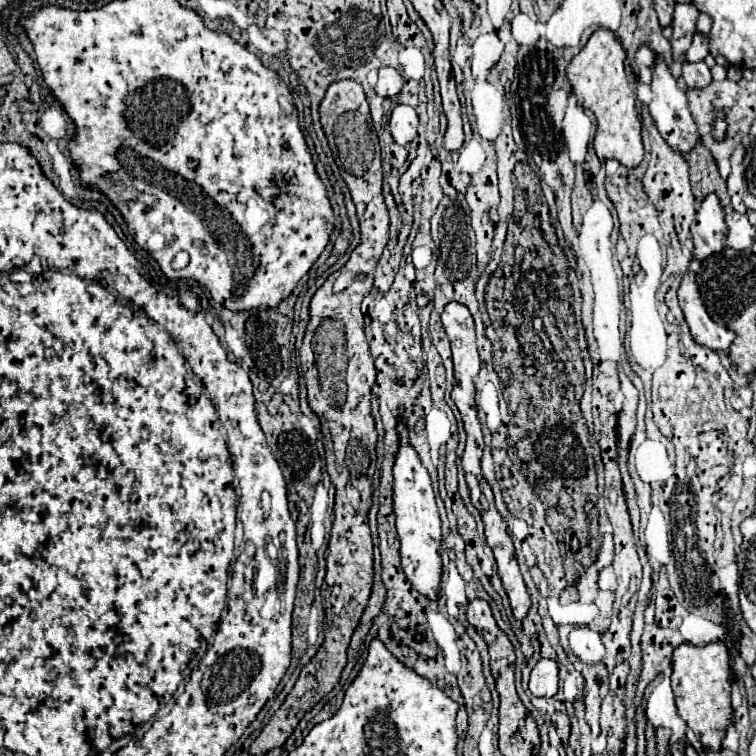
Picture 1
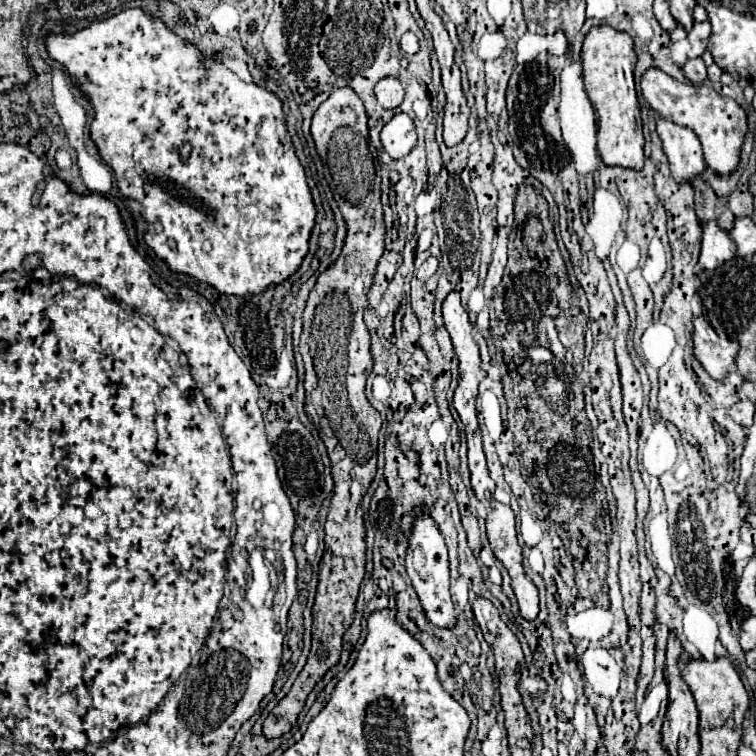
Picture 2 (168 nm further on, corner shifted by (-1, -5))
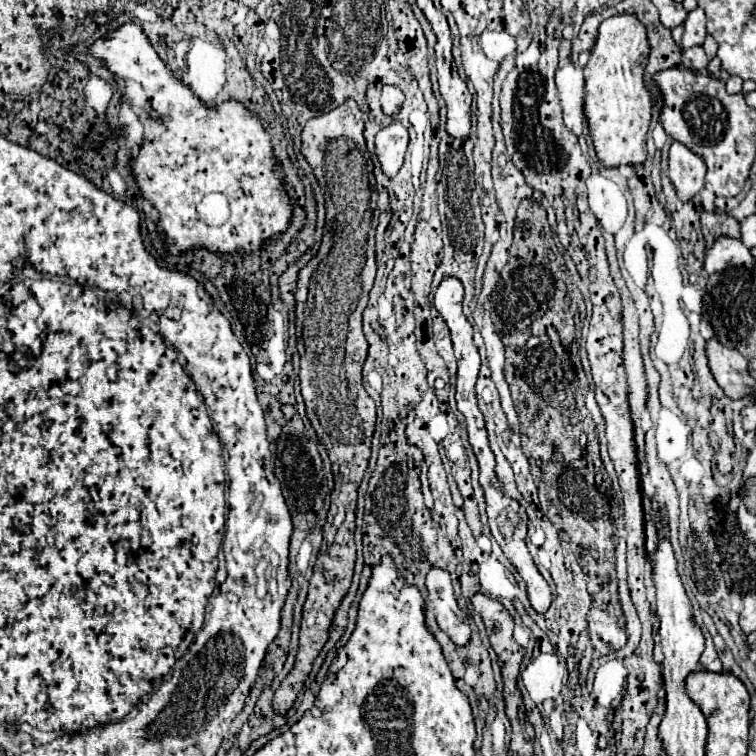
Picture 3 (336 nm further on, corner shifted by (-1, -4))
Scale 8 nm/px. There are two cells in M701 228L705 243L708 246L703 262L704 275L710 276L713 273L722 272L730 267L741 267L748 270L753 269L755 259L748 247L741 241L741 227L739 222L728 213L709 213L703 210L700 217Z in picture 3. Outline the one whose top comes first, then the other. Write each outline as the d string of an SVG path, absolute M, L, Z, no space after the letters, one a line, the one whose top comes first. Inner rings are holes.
M703 210L700 217L703 237L706 245L713 246L713 242L720 236L741 239L739 222L728 213L709 213Z
M720 236L709 246L703 262L704 275L722 272L730 267L753 269L755 259L751 255L751 249L745 247L741 239Z

